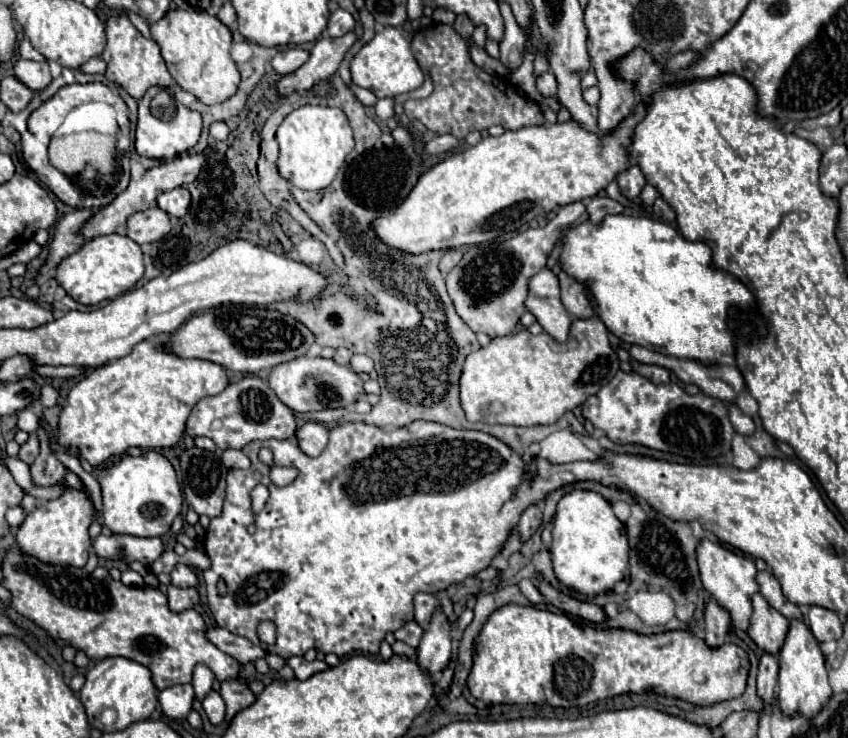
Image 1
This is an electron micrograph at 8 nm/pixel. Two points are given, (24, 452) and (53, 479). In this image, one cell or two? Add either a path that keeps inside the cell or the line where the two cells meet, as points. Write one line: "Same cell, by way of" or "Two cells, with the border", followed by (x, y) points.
Two cells, with the border (29, 465), (33, 463), (33, 461), (38, 457), (38, 454), (40, 453), (40, 439), (37, 437), (36, 433)

